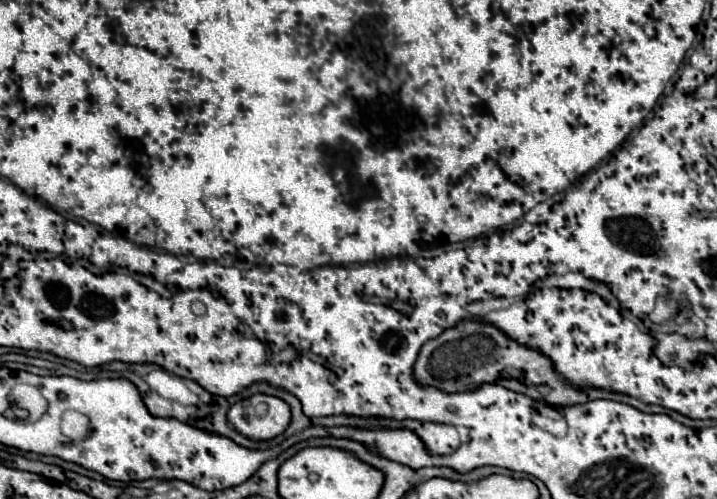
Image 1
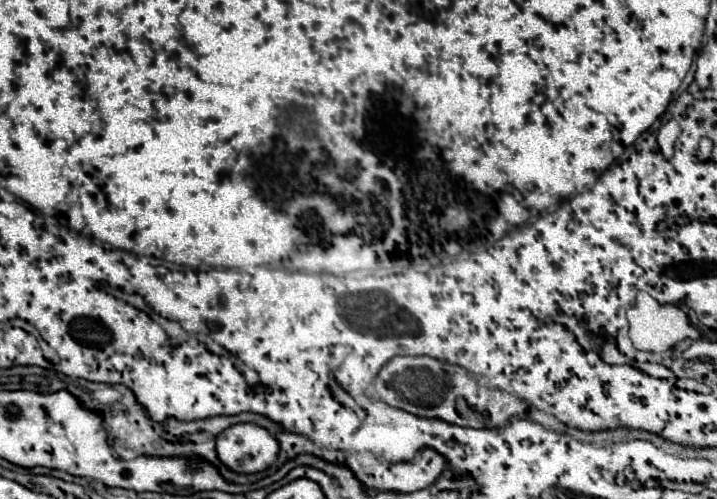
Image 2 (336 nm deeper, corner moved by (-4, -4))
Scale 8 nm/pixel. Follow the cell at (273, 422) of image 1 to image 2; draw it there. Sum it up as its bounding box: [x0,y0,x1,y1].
[215,423,279,473]

